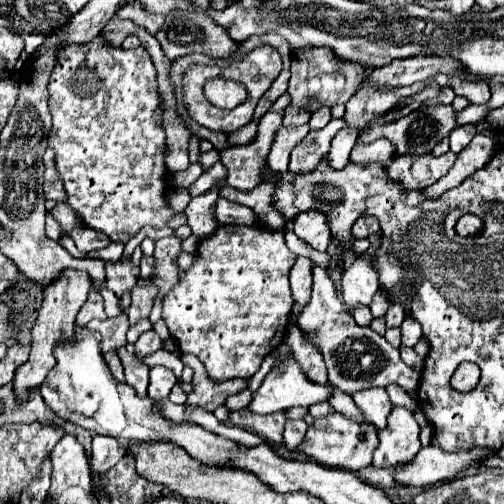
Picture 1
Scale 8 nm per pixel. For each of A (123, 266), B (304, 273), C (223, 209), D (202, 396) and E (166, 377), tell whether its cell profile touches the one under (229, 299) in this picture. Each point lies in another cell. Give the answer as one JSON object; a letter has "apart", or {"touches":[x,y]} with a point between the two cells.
{"A":"apart","B":{"touches":[291,290]},"C":{"touches":[239,223]},"D":{"touches":[206,370]},"E":"apart"}

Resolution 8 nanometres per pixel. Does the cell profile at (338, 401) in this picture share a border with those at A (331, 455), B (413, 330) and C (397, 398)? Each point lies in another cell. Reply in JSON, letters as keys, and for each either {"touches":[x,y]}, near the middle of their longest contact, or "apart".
{"A":{"touches":[348,417]},"B":"apart","C":"apart"}

